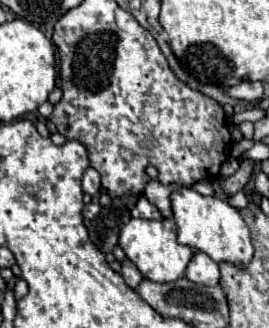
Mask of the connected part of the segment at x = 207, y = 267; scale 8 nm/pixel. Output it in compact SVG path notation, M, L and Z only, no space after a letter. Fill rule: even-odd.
M197 251L193 255L187 271L185 271L185 277L191 279L193 283L215 285L215 283L219 283L219 267L217 267L217 263L209 255Z

